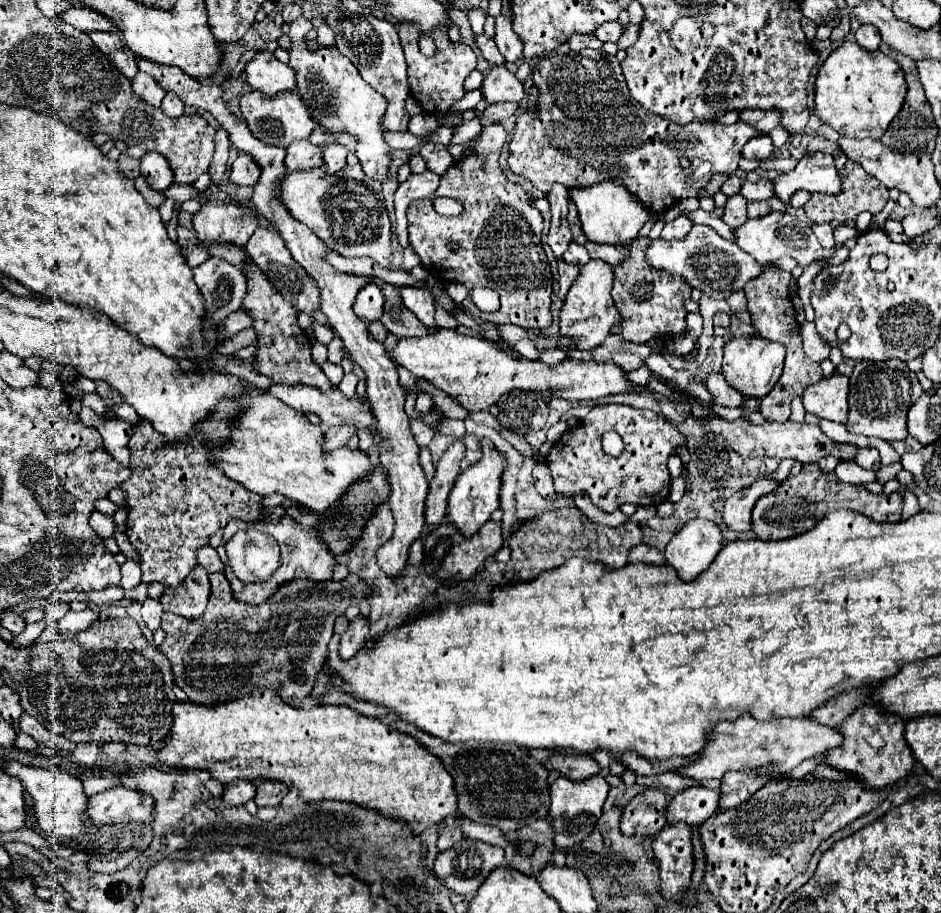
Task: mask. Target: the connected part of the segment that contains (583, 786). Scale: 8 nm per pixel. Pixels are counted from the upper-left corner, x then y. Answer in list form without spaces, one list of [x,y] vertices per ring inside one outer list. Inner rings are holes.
[[[600,774],[580,780],[580,782],[572,782],[560,776],[558,780],[550,784],[550,816],[552,816],[552,826],[556,830],[554,844],[558,848],[572,848],[576,844],[582,844],[592,834],[602,814],[602,806],[608,798],[608,790],[610,786]]]

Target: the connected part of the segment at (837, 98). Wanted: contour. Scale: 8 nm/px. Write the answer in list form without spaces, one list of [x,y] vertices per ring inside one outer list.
[[[848,40],[820,66],[814,86],[814,114],[848,138],[880,138],[906,96],[904,72],[890,56],[864,50]]]

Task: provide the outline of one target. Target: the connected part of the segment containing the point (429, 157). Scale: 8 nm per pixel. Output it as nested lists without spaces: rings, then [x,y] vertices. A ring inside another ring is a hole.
[[[422,144],[420,156],[426,160],[426,168],[434,174],[444,174],[454,164],[454,158],[448,154],[444,144]]]

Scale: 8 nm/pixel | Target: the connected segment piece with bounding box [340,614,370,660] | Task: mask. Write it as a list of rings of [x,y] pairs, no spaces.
[[[358,614],[358,616],[350,622],[348,630],[342,634],[342,642],[340,642],[340,658],[344,658],[344,660],[352,658],[352,656],[358,652],[360,644],[366,640],[368,630],[370,630],[370,628],[368,628],[368,618],[362,616],[362,614]]]

